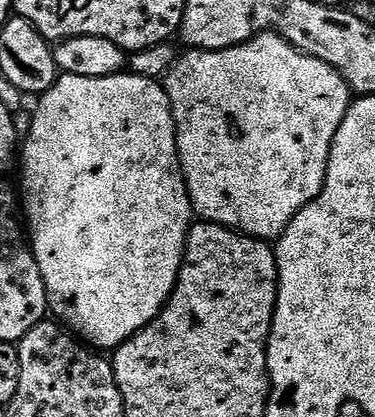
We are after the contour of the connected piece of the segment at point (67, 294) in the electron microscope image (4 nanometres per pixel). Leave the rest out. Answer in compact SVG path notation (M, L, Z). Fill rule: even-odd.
M124 71L101 79L81 79L81 75L60 76L55 86L42 94L38 101L39 106L31 117L31 130L27 133L27 142L24 145L22 142L21 145L21 209L25 214L26 228L29 230L31 252L35 254L37 267L47 288L47 308L52 314L56 313L54 316L88 346L99 351L114 351L124 345L130 337L142 331L150 321L154 321L167 305L183 266L187 232L193 224L191 196L183 178L183 168L179 166L179 148L175 138L175 120L171 114L169 95L156 78L138 77L135 73Z

